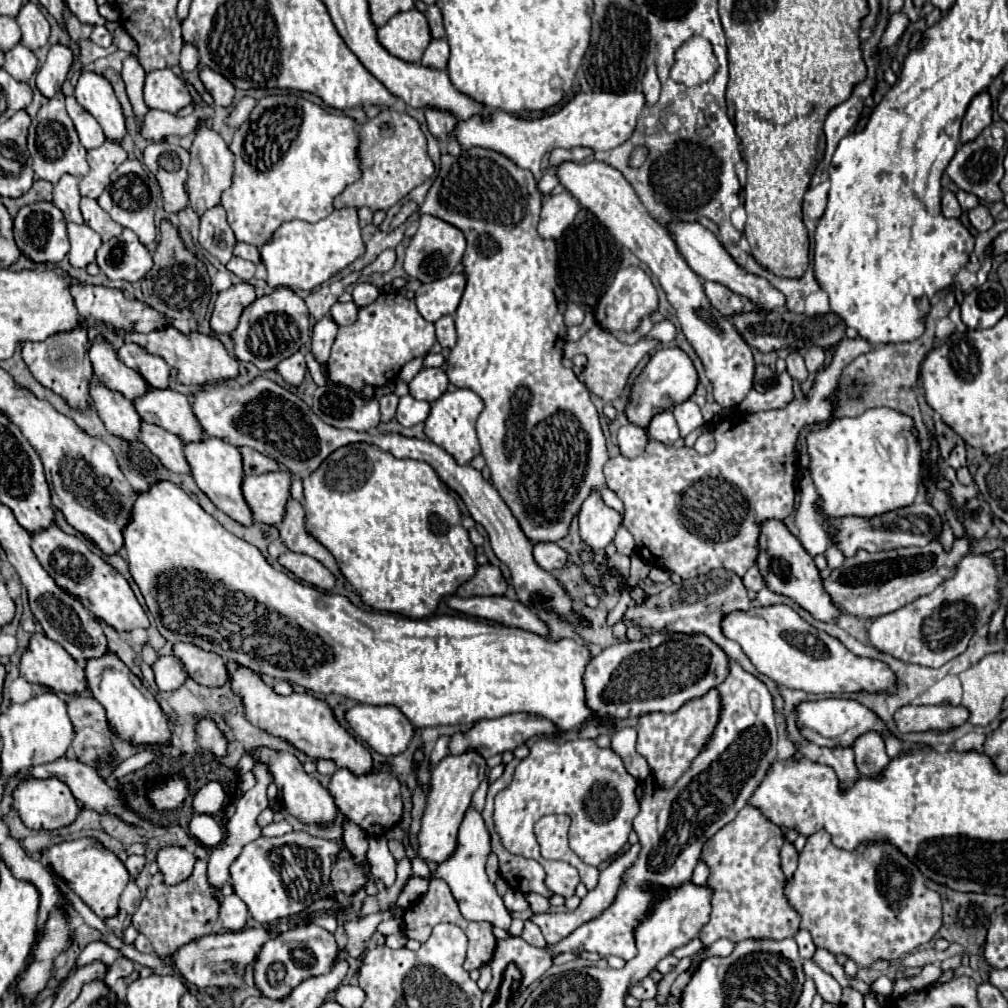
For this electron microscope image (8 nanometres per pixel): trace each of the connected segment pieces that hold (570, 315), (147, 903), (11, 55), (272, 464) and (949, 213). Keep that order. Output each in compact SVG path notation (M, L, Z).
M568 303L568 309L564 313L564 321L568 327L572 325L580 325L584 321L584 311L576 305L576 303Z
M196 861L192 875L178 885L150 885L138 911L132 915L132 925L150 939L156 955L166 961L180 945L214 933L218 929L218 899L210 895L210 883L206 883L206 861Z
M18 43L12 51L6 53L4 69L18 81L28 81L36 73L36 67L38 67L36 55L22 43Z
M240 447L242 453L242 461L244 461L244 473L246 475L262 475L268 471L278 471L278 463L250 447Z
M944 191L944 195L942 195L942 213L944 213L944 217L960 217L960 213L962 213L962 209L956 201L956 195L952 191Z

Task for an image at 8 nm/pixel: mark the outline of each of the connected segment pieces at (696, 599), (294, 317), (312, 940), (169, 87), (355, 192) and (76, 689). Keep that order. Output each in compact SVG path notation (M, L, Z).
M714 569L706 575L694 577L694 579L686 579L678 585L670 585L666 587L662 593L658 595L650 595L646 599L644 605L632 605L626 609L626 617L636 621L638 625L646 625L646 627L654 627L654 629L670 629L670 631L682 631L682 633L704 633L708 639L712 639L718 647L722 647L722 651L730 657L730 661L742 663L742 667L746 671L750 671L752 675L758 675L758 679L762 679L762 683L770 689L772 697L774 697L774 705L776 705L776 715L778 715L778 725L780 725L780 733L786 735L786 717L784 717L784 697L778 693L778 685L768 679L766 675L762 675L752 663L750 659L742 653L740 645L736 641L730 641L722 635L720 631L720 619L722 615L730 613L730 611L738 611L738 609L750 609L752 607L752 599L748 595L748 589L742 583L742 577L734 575L734 571L726 571L726 569Z
M280 287L270 295L258 297L246 311L242 311L238 327L232 331L234 353L240 361L254 363L258 369L274 369L282 359L300 351L302 345L310 341L310 323L308 323L308 307L302 297L298 297L292 289Z
M306 925L306 927L296 927L286 933L280 933L276 939L270 939L262 949L260 955L254 963L254 979L256 987L262 991L264 997L270 999L282 999L290 995L302 979L326 975L330 967L334 965L334 959L338 955L338 945L332 933L318 925Z
M160 69L148 73L144 85L144 101L150 109L178 113L182 107L192 103L192 97L186 91L182 77L176 77L170 69Z
M382 109L374 119L360 127L360 137L362 143L358 155L362 177L334 199L336 209L368 207L370 211L388 211L434 173L434 163L426 153L426 137L420 129L420 123L406 111Z
M34 635L30 639L30 647L22 653L22 661L20 661L20 675L28 681L28 683L36 683L42 687L48 687L52 691L62 691L68 695L80 695L86 691L88 683L84 677L84 667L78 665L66 651L62 645L58 645L56 641L48 639L46 635Z

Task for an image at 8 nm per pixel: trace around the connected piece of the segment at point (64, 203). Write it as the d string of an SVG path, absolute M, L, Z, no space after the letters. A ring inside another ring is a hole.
M64 175L56 185L54 185L54 205L64 213L66 221L72 223L84 223L82 213L78 209L80 203L80 193L78 193L78 177L72 175Z

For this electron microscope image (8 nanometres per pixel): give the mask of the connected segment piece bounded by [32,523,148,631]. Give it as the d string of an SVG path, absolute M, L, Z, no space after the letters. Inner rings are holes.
M52 523L48 529L32 535L32 551L56 585L76 597L98 619L106 621L116 631L132 631L136 627L148 629L148 617L134 597L128 581L102 557L92 553L78 537L64 533L56 523Z

